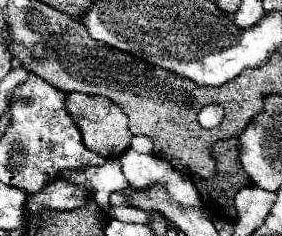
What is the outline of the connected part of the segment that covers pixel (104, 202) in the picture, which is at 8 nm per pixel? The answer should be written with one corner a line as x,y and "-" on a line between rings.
119,158
107,160
99,168
87,168
85,172
83,170
77,172
77,174
65,172
61,176
61,180
73,182
73,184
81,184
81,186
89,188
99,206
109,206
109,194
117,192
117,190
125,190
129,186
129,182
123,176

